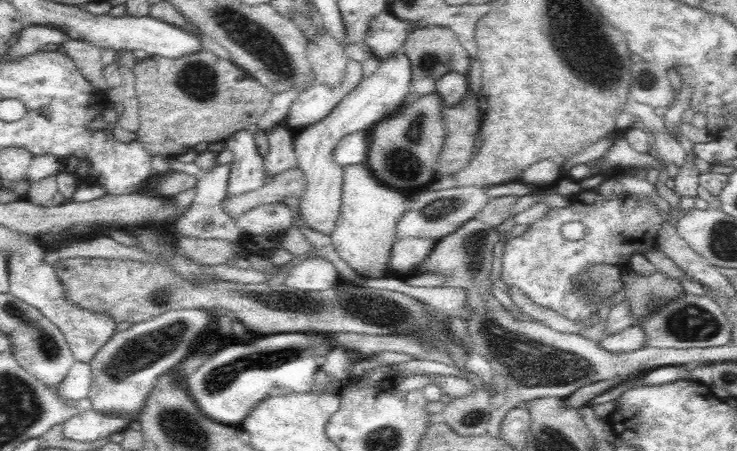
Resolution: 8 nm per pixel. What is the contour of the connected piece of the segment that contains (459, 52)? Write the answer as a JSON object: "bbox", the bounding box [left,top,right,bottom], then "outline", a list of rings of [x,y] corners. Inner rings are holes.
{"bbox":[401,26,471,80],"outline":[[[438,26],[416,29],[414,32],[410,32],[401,48],[408,55],[410,68],[412,69],[413,75],[417,78],[427,77],[438,80],[446,72],[452,72],[452,70],[464,75],[470,70],[471,60],[468,51],[462,47],[456,34],[445,27]]]}

